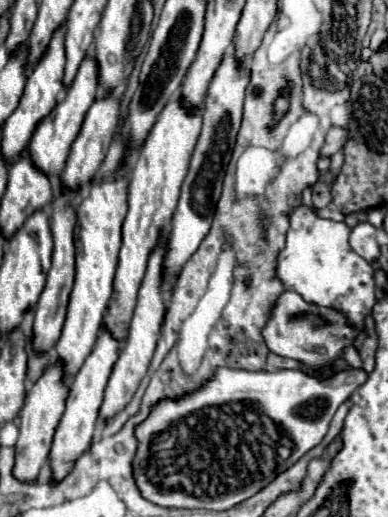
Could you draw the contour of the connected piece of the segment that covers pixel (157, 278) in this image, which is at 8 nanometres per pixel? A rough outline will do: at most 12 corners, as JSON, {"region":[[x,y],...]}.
{"region":[[152,251],[126,343],[114,363],[102,421],[134,397],[164,319],[162,259]]}

